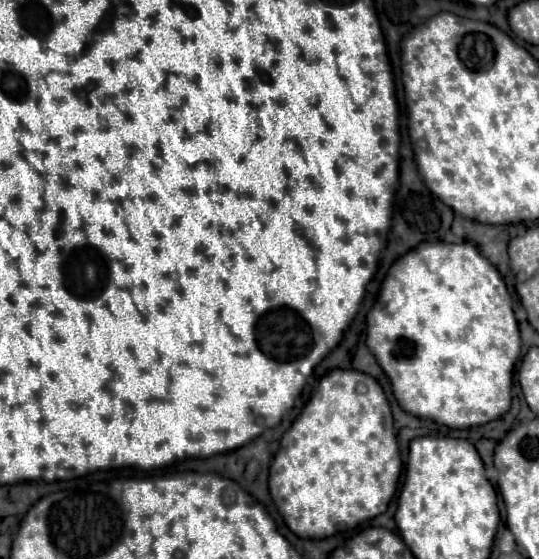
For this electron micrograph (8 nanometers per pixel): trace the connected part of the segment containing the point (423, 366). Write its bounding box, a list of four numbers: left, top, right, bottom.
[367,241,521,429]

